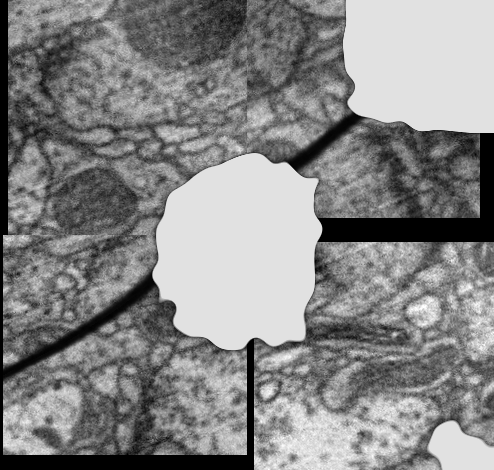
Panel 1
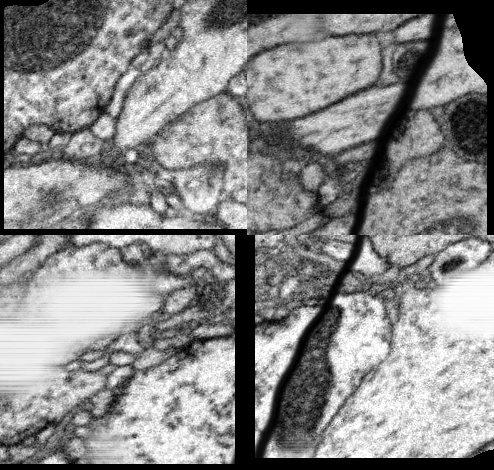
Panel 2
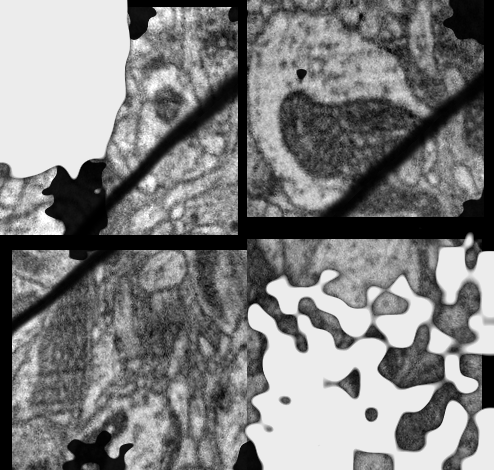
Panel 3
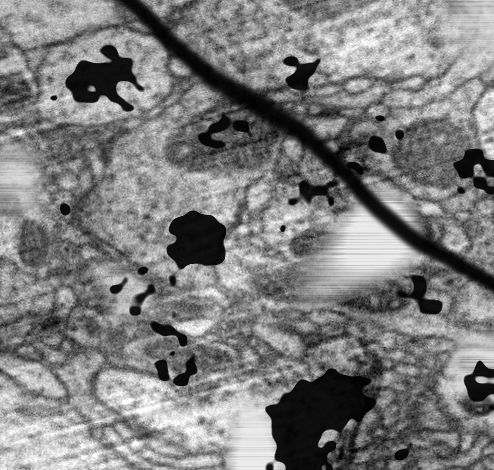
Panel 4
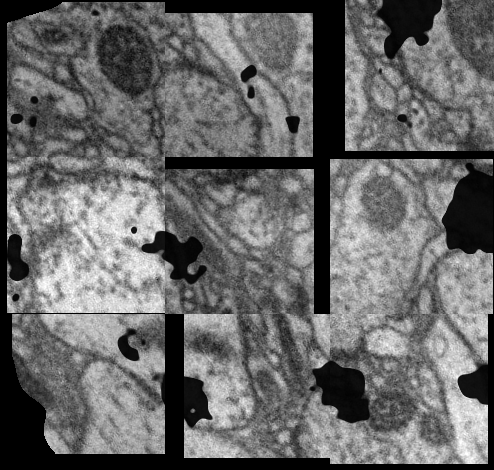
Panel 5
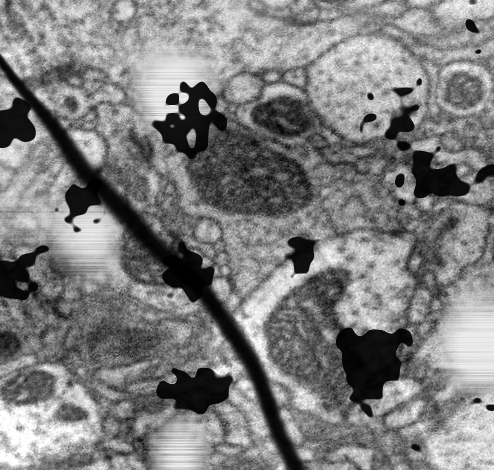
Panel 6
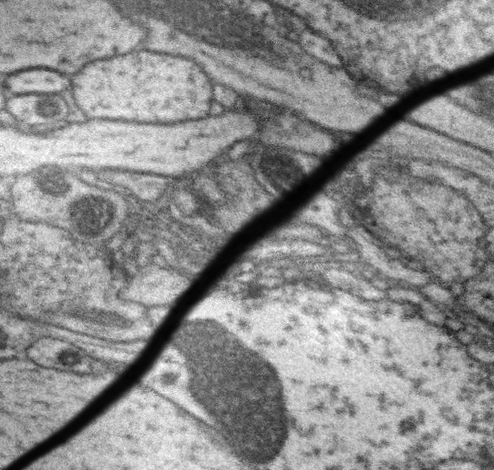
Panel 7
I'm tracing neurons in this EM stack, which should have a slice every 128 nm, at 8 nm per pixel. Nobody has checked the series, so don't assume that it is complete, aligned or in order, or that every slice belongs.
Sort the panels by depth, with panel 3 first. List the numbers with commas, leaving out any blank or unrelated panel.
3, 6, 4, 1, 5, 2, 7

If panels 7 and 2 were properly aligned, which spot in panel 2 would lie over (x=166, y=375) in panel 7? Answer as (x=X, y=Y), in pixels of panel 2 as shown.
(x=354, y=355)

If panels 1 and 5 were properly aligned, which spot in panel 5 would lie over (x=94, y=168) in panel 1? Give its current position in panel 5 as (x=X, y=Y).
(x=301, y=19)

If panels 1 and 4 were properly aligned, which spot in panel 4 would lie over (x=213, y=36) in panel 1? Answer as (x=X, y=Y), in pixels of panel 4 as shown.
(x=298, y=1)

